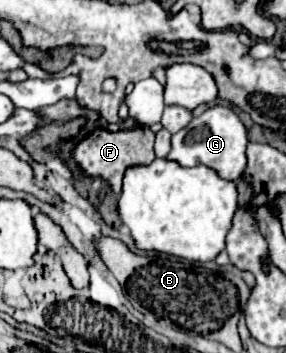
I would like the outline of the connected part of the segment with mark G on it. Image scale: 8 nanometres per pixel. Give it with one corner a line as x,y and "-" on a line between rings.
210,106
200,116
192,118
192,122
172,134
172,148
166,156
168,160
178,162
180,166
198,166
204,164
216,170
224,180
238,180
246,166
246,128
240,118
228,106

